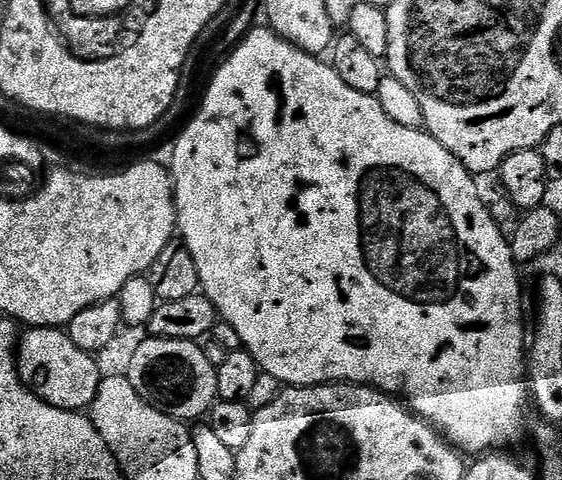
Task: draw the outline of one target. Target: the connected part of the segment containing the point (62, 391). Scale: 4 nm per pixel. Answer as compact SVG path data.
M26 328L21 335L16 353L18 372L24 383L48 406L56 406L65 412L82 412L93 405L104 371L97 364L95 353L80 350L72 342L69 331L61 328Z

